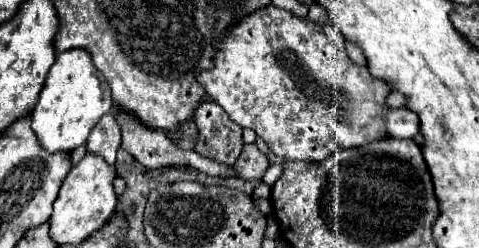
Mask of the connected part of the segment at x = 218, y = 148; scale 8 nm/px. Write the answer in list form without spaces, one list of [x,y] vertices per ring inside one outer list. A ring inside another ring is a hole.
[[[208,100],[200,102],[200,106],[194,110],[192,120],[198,128],[194,150],[218,164],[232,166],[244,146],[242,126],[234,124],[226,112],[218,108],[218,104]]]

